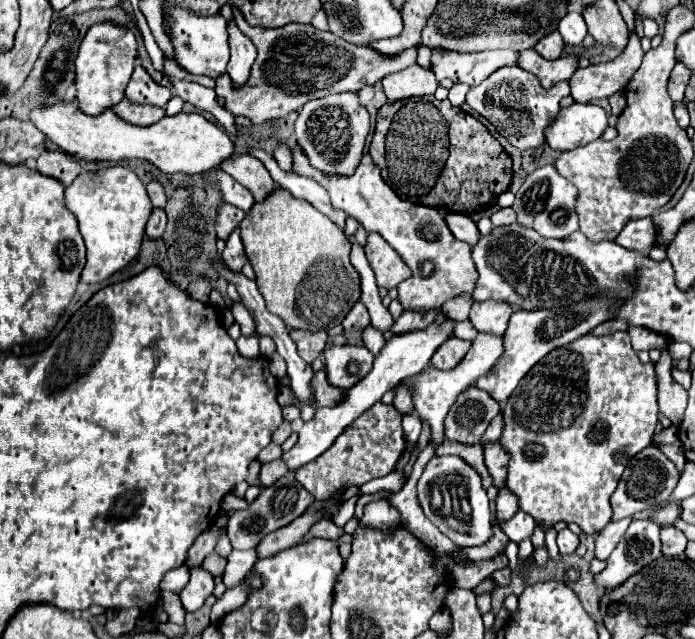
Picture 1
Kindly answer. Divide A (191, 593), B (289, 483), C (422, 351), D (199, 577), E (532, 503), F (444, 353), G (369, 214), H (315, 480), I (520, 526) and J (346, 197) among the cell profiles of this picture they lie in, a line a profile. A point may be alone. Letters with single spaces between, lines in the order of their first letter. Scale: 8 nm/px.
A D
B
C
E
F
G J
H
I

